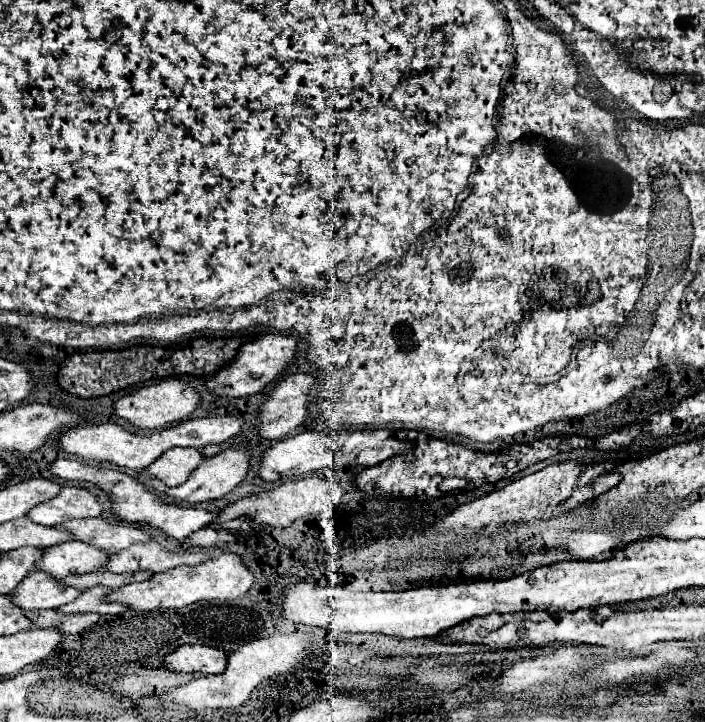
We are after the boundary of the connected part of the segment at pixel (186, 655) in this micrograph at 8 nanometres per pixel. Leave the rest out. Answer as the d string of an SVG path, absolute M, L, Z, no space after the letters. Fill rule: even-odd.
M183 644L163 658L163 666L171 672L219 674L227 666L227 652L209 646Z

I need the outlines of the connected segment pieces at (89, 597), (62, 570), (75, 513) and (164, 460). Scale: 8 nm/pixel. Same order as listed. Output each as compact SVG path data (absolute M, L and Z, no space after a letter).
M89 588L83 590L73 602L59 608L65 614L79 614L79 612L97 612L97 614L123 614L123 608L115 608L115 604L103 604L103 596L107 596L107 588Z
M71 540L45 548L43 556L35 562L35 568L51 578L65 578L71 574L95 572L103 556L109 556L109 552L99 552L95 548L87 548L87 544Z
M65 486L55 498L31 508L27 512L27 518L35 524L55 526L73 518L95 518L101 516L101 512L101 504L93 496L93 492L75 486Z
M169 448L159 456L145 474L161 480L165 486L179 486L191 474L191 468L197 468L203 462L199 448Z

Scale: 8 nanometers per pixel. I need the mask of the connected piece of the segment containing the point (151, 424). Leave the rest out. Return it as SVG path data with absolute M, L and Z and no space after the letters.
M161 380L151 386L143 386L129 396L123 396L113 404L113 414L131 422L141 430L161 430L171 422L187 418L199 404L199 394L195 388L183 380Z

